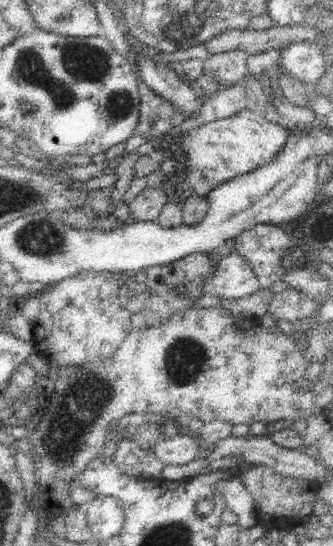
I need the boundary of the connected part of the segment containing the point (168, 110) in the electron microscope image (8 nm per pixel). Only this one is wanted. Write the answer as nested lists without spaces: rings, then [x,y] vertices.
[[[145,89],[141,95],[138,122],[134,127],[133,136],[130,137],[130,147],[124,149],[120,156],[109,161],[109,167],[102,170],[102,174],[112,173],[128,154],[139,150],[142,143],[149,143],[151,139],[180,126],[185,120],[184,113],[172,103],[158,96],[154,91]]]

